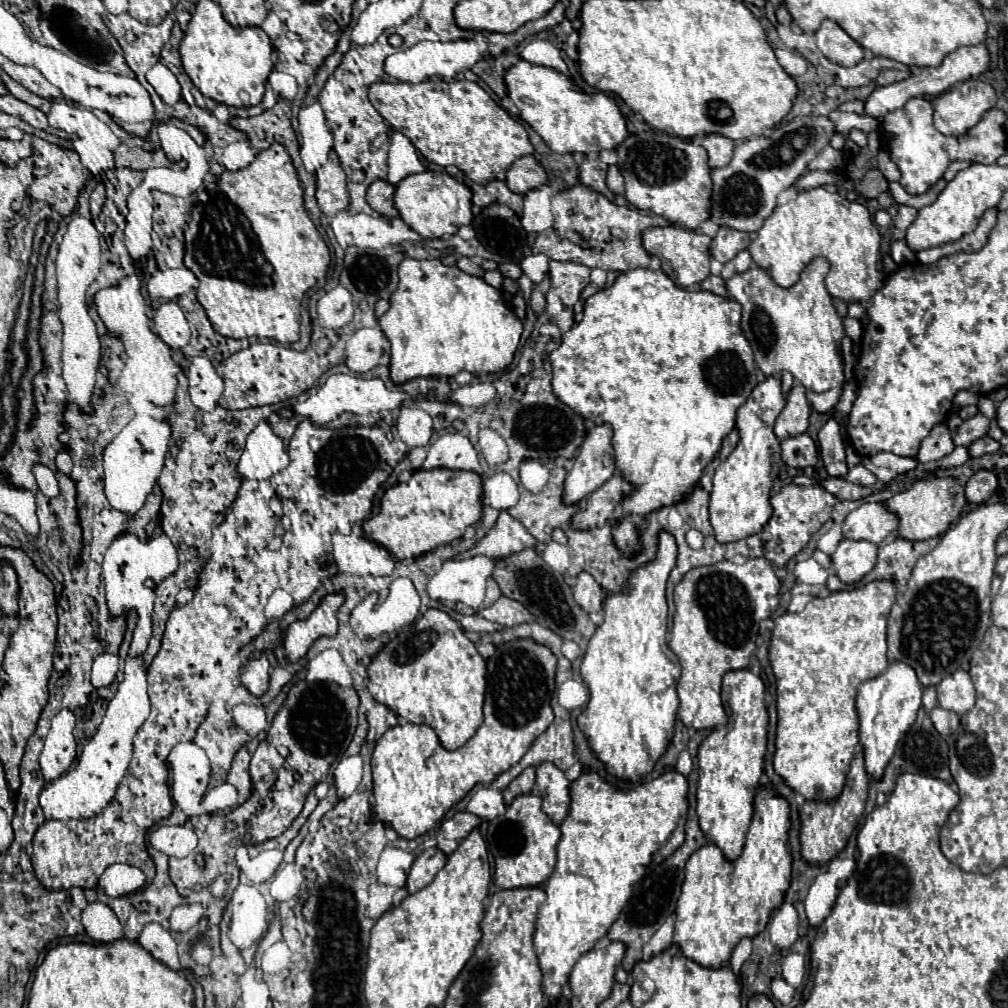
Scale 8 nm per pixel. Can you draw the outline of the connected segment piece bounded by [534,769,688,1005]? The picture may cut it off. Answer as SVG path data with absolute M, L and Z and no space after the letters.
M666 769L666 773L662 773L658 779L626 791L614 789L592 771L584 771L582 777L572 783L570 813L559 826L562 835L556 845L558 861L554 873L544 883L546 901L538 911L534 933L534 949L538 955L538 965L542 969L542 989L552 1005L558 1003L558 997L562 995L562 987L568 983L568 975L574 963L584 953L588 953L618 919L620 911L632 895L632 885L644 877L652 857L660 855L662 859L668 859L684 843L684 825L688 817L686 793L686 777L682 777L674 769Z

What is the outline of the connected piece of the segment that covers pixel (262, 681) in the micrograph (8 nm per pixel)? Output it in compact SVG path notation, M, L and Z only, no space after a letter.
M260 655L258 659L250 659L250 667L242 673L242 683L252 695L264 695L266 693L266 683L270 675L270 661L266 655Z

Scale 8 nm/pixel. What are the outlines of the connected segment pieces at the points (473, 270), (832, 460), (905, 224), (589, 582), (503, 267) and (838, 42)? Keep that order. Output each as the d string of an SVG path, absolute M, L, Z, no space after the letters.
M460 257L460 259L458 259L458 267L460 267L462 271L466 271L468 275L484 277L484 269L482 269L474 259L470 259L470 257Z
M834 417L828 419L828 423L818 433L820 443L820 455L824 461L824 469L830 477L846 477L846 455L844 455L844 439L840 435L840 427L834 421Z
M898 205L898 215L896 215L896 219L894 219L894 225L896 225L896 229L900 229L900 231L906 231L910 225L912 225L912 221L916 219L916 209L912 209L912 207L906 207L906 205Z
M582 571L578 577L576 577L576 585L574 585L574 599L576 603L586 611L586 613L592 613L592 611L598 611L602 601L604 601L606 593L604 589L594 581L594 577L586 571Z
M500 263L498 265L498 271L504 275L504 277L510 277L510 279L518 279L522 275L522 269L516 265L516 263Z
M824 21L814 39L822 55L836 65L852 67L864 59L864 49L834 21Z

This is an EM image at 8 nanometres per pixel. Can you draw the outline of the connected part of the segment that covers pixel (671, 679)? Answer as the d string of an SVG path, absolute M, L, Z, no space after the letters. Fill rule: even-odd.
M660 533L658 555L652 563L638 569L628 579L628 591L608 595L604 601L606 619L596 629L584 653L580 675L590 689L590 701L586 711L578 717L578 727L588 739L588 747L604 763L610 775L620 781L640 781L648 775L656 761L666 753L674 737L674 721L678 711L676 681L680 679L680 665L676 655L668 649L668 605L666 605L666 581L676 565L676 543L670 533Z

